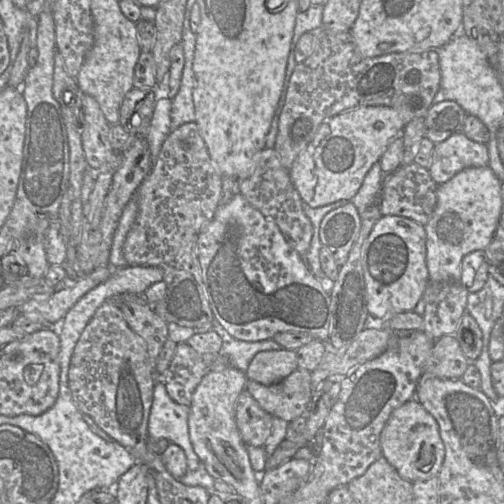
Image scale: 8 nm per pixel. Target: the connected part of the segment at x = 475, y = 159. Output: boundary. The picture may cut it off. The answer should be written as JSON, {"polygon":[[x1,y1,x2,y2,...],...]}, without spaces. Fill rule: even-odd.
{"polygon":[[460,132,435,144,428,170,434,182,440,185,465,168,488,166,488,162,487,145,472,141]]}

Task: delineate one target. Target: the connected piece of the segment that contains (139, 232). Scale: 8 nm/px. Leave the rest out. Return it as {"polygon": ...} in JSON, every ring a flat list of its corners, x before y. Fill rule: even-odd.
{"polygon":[[196,122,181,124,169,133,148,175,137,188,134,198,138,212,123,244,123,255,128,265,171,265,180,248,213,218,219,207,222,179,218,167,212,161]]}

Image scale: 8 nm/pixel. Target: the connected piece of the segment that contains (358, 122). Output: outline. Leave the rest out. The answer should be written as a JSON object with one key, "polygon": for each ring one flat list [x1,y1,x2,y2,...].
{"polygon":[[360,106,325,120,289,170,292,183,301,199,312,208,325,206,339,200,351,201,362,186,370,168,374,163,379,162,390,142,401,136,406,124,400,113,389,106]]}

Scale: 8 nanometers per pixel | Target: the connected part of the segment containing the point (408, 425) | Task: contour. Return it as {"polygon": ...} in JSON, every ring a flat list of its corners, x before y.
{"polygon":[[416,398,410,399,391,413,381,432,380,444,382,456,403,479,413,483,438,476,445,455,439,426]]}

